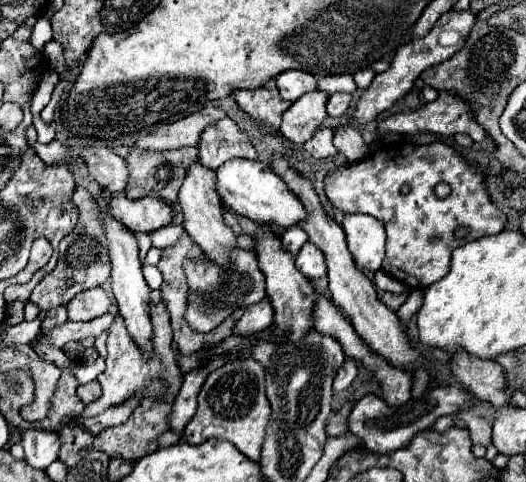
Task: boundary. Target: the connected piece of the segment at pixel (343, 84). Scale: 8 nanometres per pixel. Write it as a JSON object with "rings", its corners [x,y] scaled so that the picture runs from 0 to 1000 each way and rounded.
{"rings":[[[627,156],[627,160],[612,160],[605,168],[605,185],[612,185],[624,197],[643,193],[643,189],[673,193],[677,189],[677,176],[673,176],[673,168],[669,168],[665,156]]]}

